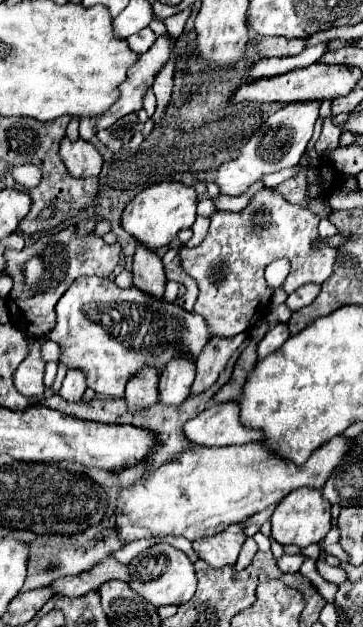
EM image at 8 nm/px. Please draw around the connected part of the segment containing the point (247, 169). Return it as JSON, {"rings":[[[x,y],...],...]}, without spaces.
{"rings":[[[317,100],[293,102],[293,104],[285,104],[275,114],[265,118],[261,122],[261,126],[253,132],[249,142],[243,146],[241,154],[231,162],[221,164],[221,168],[217,170],[215,184],[219,186],[221,194],[239,196],[251,184],[261,180],[263,174],[271,174],[271,172],[277,172],[277,170],[283,170],[283,168],[297,166],[301,156],[305,154],[307,142],[313,136],[313,126],[315,126],[317,116],[319,116],[319,106],[321,106],[321,102],[317,102]]]}

